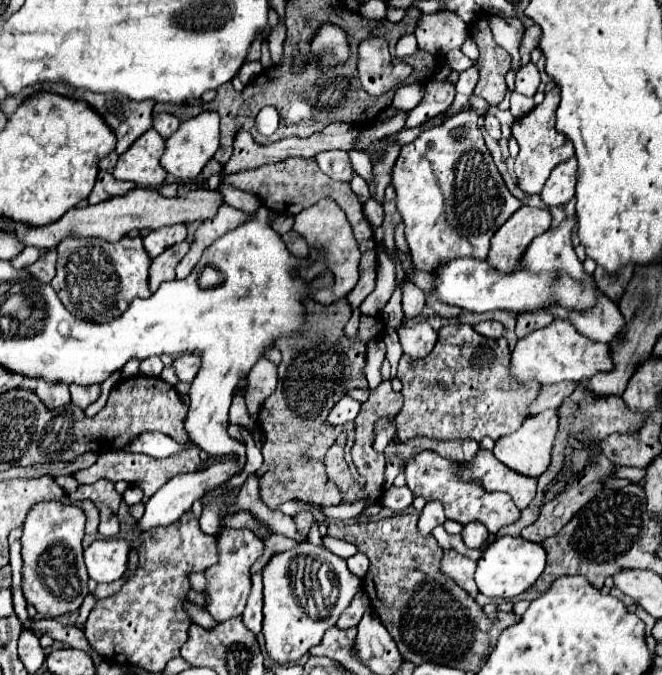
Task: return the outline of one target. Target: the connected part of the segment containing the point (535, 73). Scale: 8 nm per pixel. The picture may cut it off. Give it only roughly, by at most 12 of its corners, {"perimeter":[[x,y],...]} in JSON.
{"perimeter":[[535,63],[523,65],[515,79],[515,91],[533,97],[539,87]]}

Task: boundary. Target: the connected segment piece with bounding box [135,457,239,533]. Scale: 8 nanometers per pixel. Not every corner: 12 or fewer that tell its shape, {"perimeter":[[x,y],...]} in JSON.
{"perimeter":[[233,461],[169,479],[135,523],[139,533],[171,525],[195,499],[239,473]]}

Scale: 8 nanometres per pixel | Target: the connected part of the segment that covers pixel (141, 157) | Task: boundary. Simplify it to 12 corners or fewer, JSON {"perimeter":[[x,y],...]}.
{"perimeter":[[143,133],[117,161],[113,177],[137,187],[165,183],[165,139]]}

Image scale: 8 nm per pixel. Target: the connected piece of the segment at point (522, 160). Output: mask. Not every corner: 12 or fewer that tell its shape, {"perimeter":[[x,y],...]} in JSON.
{"perimeter":[[559,89],[511,127],[519,187],[539,193],[573,157],[555,129]]}

